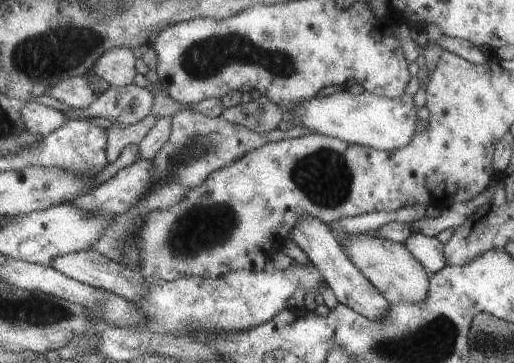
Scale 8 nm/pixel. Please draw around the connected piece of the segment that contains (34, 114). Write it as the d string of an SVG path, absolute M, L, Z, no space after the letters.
M29 100L29 102L23 103L20 108L29 132L41 137L49 136L69 120L63 112L45 106L39 101Z

